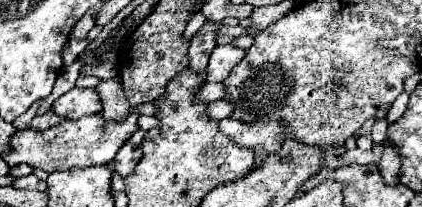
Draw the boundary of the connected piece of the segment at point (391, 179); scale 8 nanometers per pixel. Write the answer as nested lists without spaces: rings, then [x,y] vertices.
[[[385,138],[383,144],[385,144],[383,154],[381,154],[381,160],[379,160],[377,166],[381,170],[385,184],[395,186],[395,184],[399,184],[399,176],[401,176],[401,156],[399,156],[399,150],[391,144],[389,138]]]

